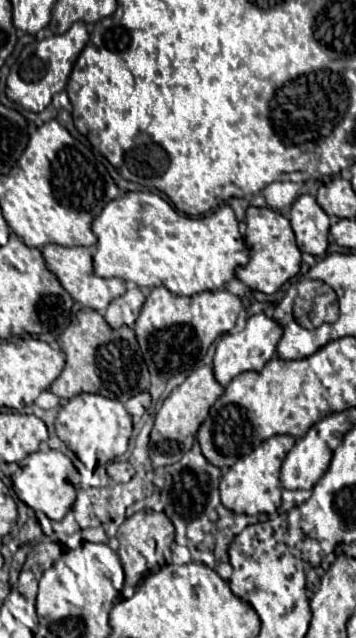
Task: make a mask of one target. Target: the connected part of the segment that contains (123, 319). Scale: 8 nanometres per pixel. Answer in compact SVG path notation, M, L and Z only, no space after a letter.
M132 287L128 289L122 297L114 299L110 305L108 305L108 311L104 315L106 323L112 327L112 329L120 329L120 327L134 327L138 315L140 315L140 307L144 305L144 295L138 287Z

